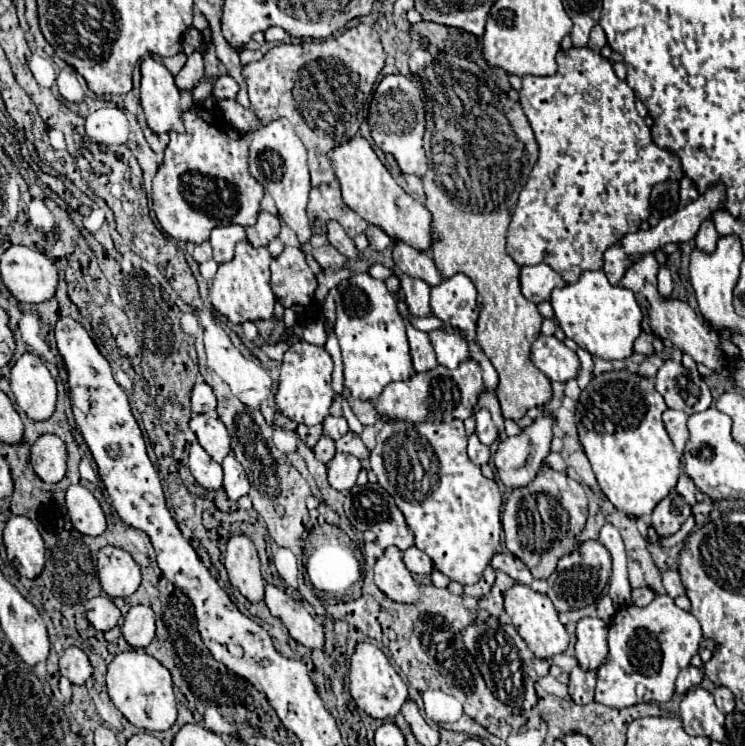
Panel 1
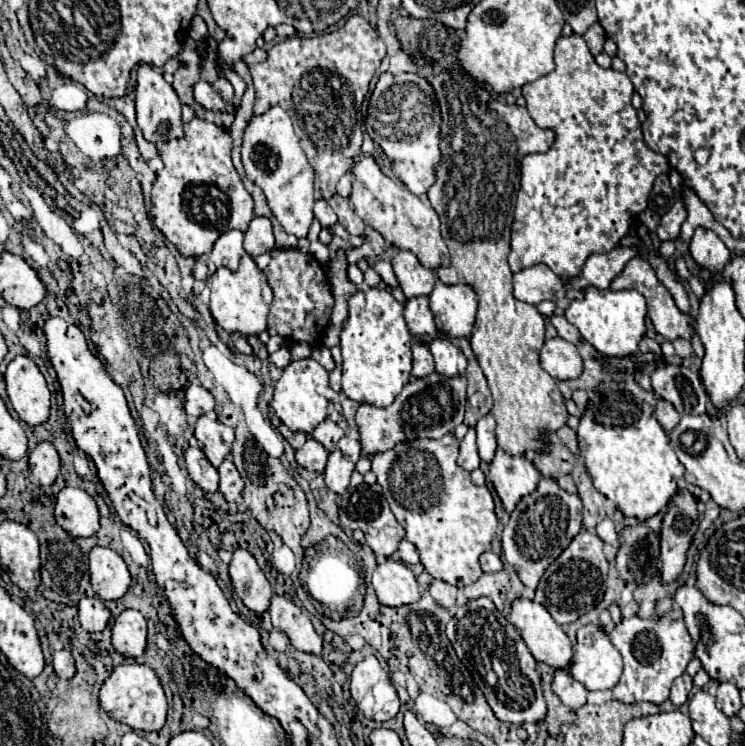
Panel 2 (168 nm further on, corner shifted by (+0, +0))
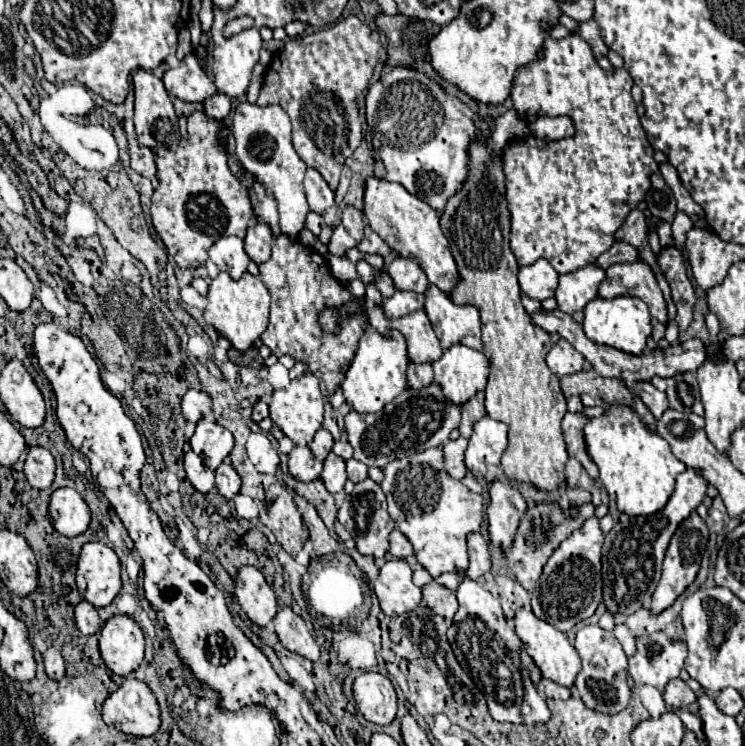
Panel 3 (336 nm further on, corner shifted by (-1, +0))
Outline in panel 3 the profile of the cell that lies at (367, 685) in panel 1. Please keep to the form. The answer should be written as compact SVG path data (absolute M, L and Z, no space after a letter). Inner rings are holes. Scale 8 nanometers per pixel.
M368 671L354 681L354 699L366 721L388 725L396 717L396 691L388 677Z

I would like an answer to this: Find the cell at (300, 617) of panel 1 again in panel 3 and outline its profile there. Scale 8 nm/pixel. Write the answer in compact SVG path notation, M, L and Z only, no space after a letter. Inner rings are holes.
M284 607L274 617L274 629L284 649L298 653L310 661L320 659L320 647L304 625L304 619L296 615L290 607Z

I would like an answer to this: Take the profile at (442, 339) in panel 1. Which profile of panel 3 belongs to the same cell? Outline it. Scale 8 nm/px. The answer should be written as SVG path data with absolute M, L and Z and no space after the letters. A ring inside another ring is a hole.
M454 345L432 363L434 383L440 385L450 403L464 405L476 393L484 391L488 381L488 359L482 351Z

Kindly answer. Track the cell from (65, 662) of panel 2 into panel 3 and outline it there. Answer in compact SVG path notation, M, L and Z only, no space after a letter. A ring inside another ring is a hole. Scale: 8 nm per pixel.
M48 647L44 653L42 653L42 661L44 661L44 671L50 679L62 679L64 677L64 659L60 655L60 651L56 651L54 647Z

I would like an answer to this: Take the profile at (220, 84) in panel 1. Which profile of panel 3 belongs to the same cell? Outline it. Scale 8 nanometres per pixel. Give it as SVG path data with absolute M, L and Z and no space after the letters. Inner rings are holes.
M212 95L212 99L204 101L204 113L210 119L224 119L232 109L232 99L226 95Z

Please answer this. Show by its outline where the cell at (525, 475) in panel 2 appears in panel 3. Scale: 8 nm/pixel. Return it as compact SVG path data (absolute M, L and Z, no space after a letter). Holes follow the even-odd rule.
M500 481L490 483L490 505L486 509L490 543L500 547L504 553L512 547L514 533L526 511L526 499Z

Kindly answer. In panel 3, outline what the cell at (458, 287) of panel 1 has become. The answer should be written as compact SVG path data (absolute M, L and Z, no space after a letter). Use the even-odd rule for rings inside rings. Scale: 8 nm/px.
M432 285L426 291L426 315L442 349L448 349L456 343L478 351L482 349L480 315L476 307L454 305L448 295Z

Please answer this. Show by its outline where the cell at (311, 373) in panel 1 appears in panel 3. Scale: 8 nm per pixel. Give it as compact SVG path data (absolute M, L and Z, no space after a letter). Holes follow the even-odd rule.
M302 375L294 381L290 381L288 389L274 391L270 401L270 419L282 429L282 433L294 443L294 445L310 445L314 433L322 425L322 413L324 413L324 399L318 387L318 377L314 375Z

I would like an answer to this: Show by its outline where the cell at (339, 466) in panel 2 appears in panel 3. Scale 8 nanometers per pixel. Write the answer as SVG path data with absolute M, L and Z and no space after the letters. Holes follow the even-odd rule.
M328 453L328 457L324 459L324 469L320 479L324 481L326 489L330 493L338 493L344 491L344 483L346 483L346 463L342 457Z

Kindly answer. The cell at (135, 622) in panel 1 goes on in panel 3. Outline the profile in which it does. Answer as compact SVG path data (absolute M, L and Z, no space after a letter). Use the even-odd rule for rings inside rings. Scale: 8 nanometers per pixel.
M128 615L108 619L100 631L100 655L114 675L132 673L144 659L144 635Z

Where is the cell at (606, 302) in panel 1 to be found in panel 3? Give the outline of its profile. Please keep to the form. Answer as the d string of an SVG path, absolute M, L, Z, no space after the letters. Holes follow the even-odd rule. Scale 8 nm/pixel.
M596 297L590 301L584 309L584 333L590 341L610 345L614 349L620 349L630 355L640 355L646 347L648 337L652 335L652 323L650 323L650 311L646 303L638 297L614 297L614 299L602 299Z

